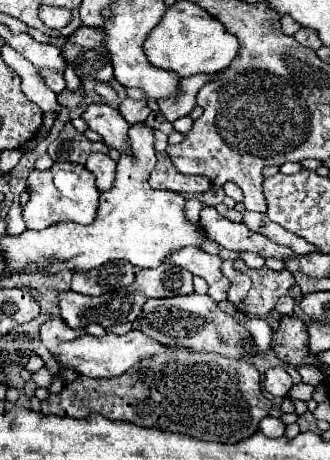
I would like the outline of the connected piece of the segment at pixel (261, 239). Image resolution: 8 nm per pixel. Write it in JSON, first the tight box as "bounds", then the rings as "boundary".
{"bounds":[199,206,293,258],"boundary":[[[205,206],[201,210],[201,218],[199,218],[199,224],[203,224],[203,232],[207,232],[207,236],[217,242],[221,248],[227,248],[227,250],[247,250],[247,252],[255,252],[255,254],[261,254],[263,258],[291,258],[293,252],[291,248],[285,248],[285,246],[279,246],[271,240],[267,240],[265,236],[257,234],[257,232],[251,232],[247,226],[241,224],[235,224],[223,216],[217,214],[215,208],[211,206]]]}

